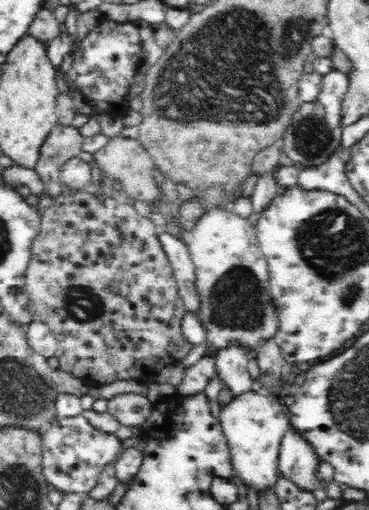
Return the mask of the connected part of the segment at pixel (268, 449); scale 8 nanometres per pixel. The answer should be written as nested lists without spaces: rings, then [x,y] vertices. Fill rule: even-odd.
[[[250,390],[234,396],[228,404],[215,411],[231,447],[234,470],[246,485],[254,487],[256,491],[262,488],[273,489],[275,479],[280,475],[277,459],[282,436],[294,429],[282,401],[263,391]]]

